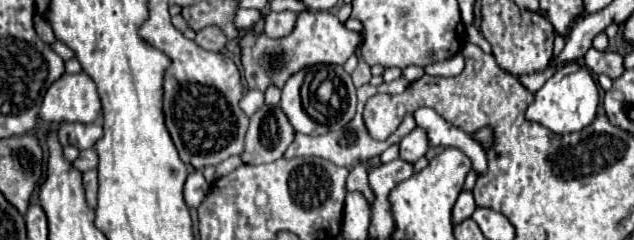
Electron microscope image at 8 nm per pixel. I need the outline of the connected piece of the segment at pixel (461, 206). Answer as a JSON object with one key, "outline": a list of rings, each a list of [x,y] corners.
{"outline":[[[461,192],[453,210],[451,210],[451,220],[453,224],[461,224],[463,220],[471,218],[471,214],[475,212],[475,200],[473,200],[473,194],[471,192]]]}

